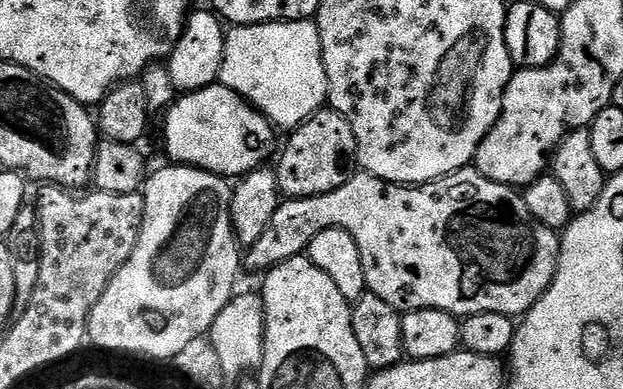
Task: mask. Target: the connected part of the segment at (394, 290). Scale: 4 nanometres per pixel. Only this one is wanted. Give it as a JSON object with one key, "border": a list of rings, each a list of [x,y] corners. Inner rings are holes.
{"border":[[[475,169],[455,171],[453,175],[436,179],[433,183],[419,185],[387,183],[367,173],[354,173],[350,177],[350,181],[346,181],[346,185],[342,185],[342,189],[334,189],[330,193],[322,193],[318,197],[309,199],[284,199],[280,208],[274,213],[266,233],[262,233],[262,237],[258,237],[258,241],[254,241],[254,245],[247,248],[242,259],[243,266],[252,273],[267,273],[274,265],[278,265],[282,261],[290,261],[290,257],[305,254],[310,241],[314,241],[314,237],[318,237],[318,233],[335,227],[350,233],[350,237],[354,237],[354,245],[358,245],[358,253],[362,253],[362,269],[366,269],[368,291],[381,298],[386,304],[396,308],[400,313],[418,309],[442,309],[457,317],[467,317],[474,313],[502,313],[513,317],[523,317],[546,293],[546,289],[554,281],[554,273],[558,269],[560,235],[546,229],[546,225],[534,221],[530,209],[526,209],[523,194],[519,190],[510,188],[505,183],[496,183]]]}

